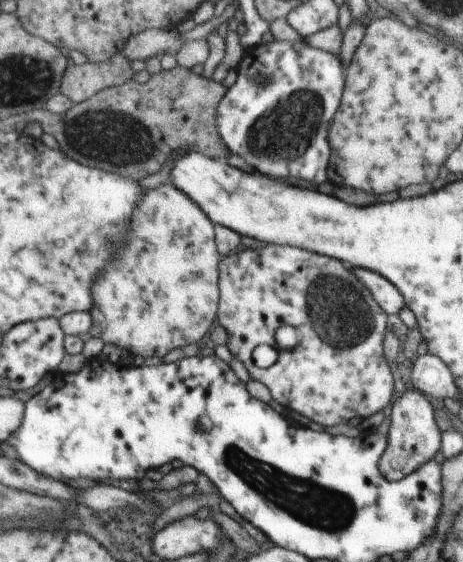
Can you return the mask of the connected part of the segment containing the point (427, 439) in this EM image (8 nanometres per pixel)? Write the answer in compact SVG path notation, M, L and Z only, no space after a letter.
M403 391L394 403L391 403L389 428L386 434L385 451L379 460L379 470L389 481L403 479L421 467L425 461L431 461L441 447L441 435L434 419L434 410L418 391Z

